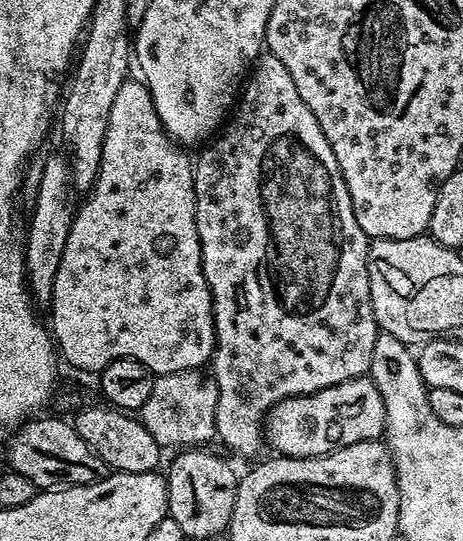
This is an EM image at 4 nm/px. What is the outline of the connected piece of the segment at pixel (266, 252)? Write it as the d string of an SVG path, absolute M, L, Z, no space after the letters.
M269 52L264 53L250 67L241 90L241 97L229 121L207 148L208 150L199 159L196 157L193 162L195 172L193 234L199 240L203 271L207 287L211 289L211 312L215 320L215 356L209 363L210 369L215 369L213 379L219 389L215 432L218 441L223 441L229 449L240 450L245 457L251 458L259 449L264 449L265 419L276 404L287 398L312 394L321 388L333 388L333 384L341 384L345 380L362 378L370 371L373 344L375 337L381 331L375 324L375 313L371 307L369 292L369 264L367 263L369 239L365 232L361 232L361 224L357 224L357 216L353 216L349 188L345 188L341 168L337 168L337 156L333 156L333 148L329 148L329 140L325 140L325 132L321 132L321 124L317 124L317 116L313 116L313 112L309 112L308 106L305 105L305 100L301 100L301 95L297 93L297 84L293 84L293 76L289 76L289 68L285 68L285 64L277 60L277 56Z

